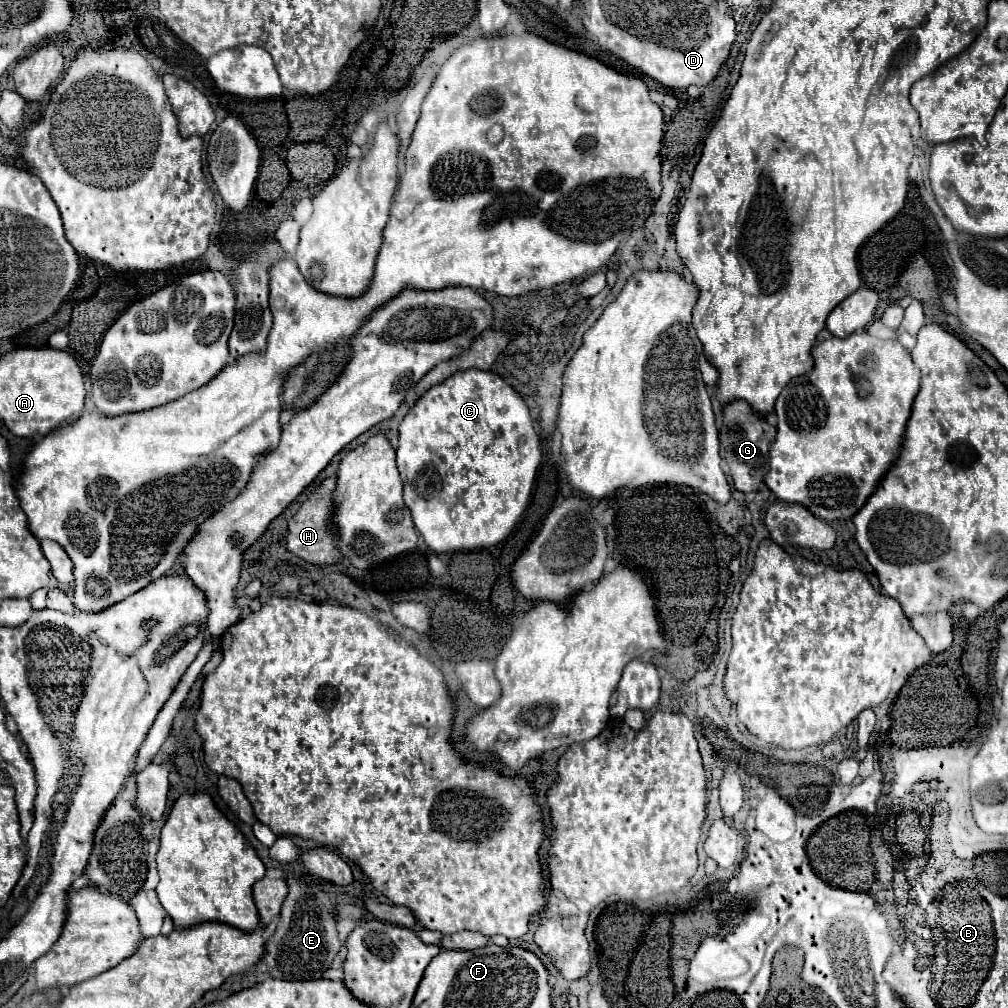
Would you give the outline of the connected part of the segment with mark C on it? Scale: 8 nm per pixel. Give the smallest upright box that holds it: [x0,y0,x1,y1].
[396,369,542,553]

